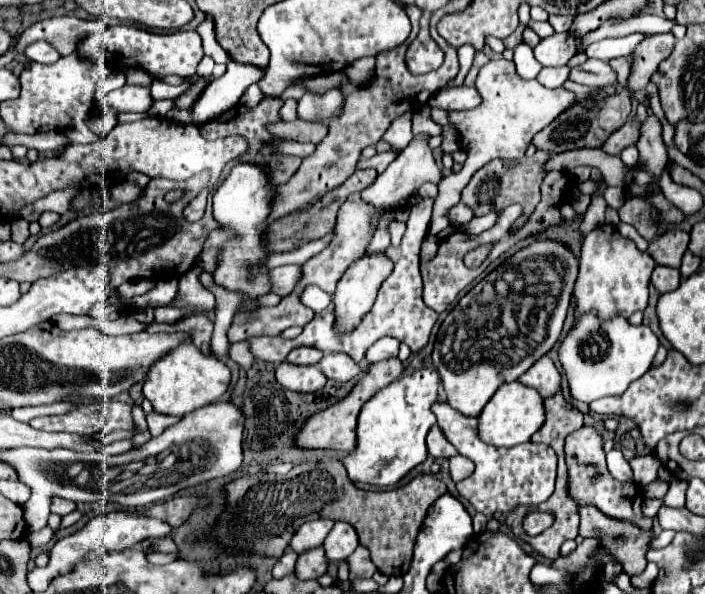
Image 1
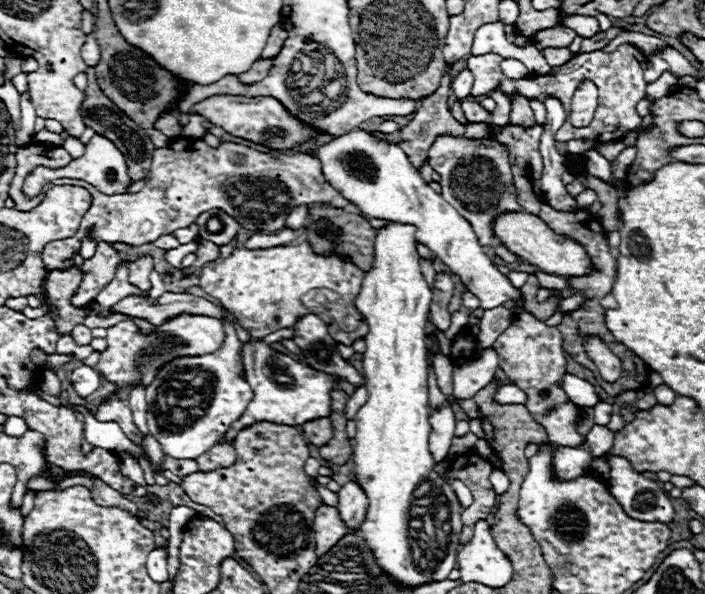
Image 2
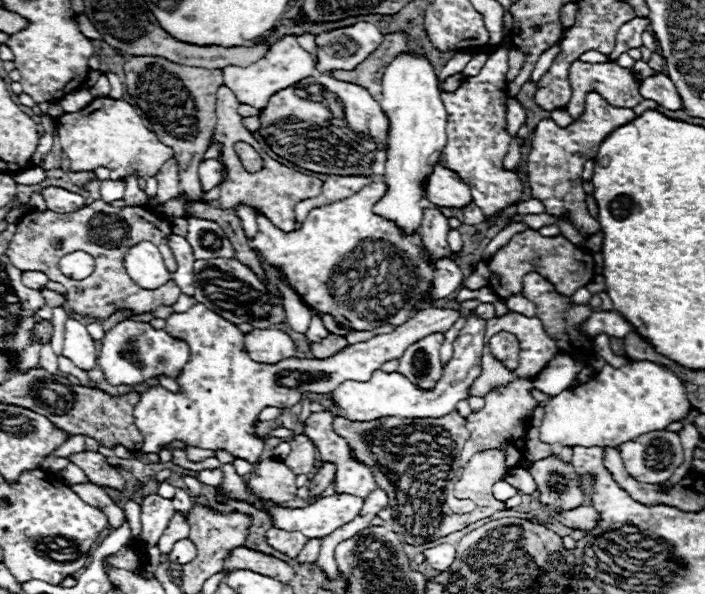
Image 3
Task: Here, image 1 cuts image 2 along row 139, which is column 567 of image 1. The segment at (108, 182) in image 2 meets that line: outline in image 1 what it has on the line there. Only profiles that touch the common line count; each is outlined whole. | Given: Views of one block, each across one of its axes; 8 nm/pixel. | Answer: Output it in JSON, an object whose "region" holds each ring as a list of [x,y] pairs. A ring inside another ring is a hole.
{"region":[[[490,60],[488,64],[484,64],[476,76],[476,90],[482,96],[482,104],[478,104],[472,110],[448,112],[448,120],[460,132],[460,142],[468,158],[458,174],[450,174],[450,178],[444,178],[438,184],[438,196],[430,220],[430,234],[438,234],[440,230],[450,226],[446,212],[448,208],[460,202],[462,188],[468,184],[468,180],[478,168],[482,168],[486,162],[494,158],[502,158],[502,160],[522,158],[534,134],[546,128],[560,112],[564,112],[564,108],[572,106],[572,102],[578,100],[572,92],[564,88],[550,90],[542,86],[538,80],[520,78],[516,74],[514,64],[508,60]]]}

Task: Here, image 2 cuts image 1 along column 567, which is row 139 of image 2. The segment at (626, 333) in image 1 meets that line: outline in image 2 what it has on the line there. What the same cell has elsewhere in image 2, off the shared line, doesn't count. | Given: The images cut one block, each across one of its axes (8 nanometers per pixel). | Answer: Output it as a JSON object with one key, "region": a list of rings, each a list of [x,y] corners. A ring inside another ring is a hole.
{"region":[[[354,130],[320,146],[314,156],[324,164],[326,180],[330,180],[330,184],[334,184],[334,188],[338,188],[346,200],[356,204],[364,216],[418,226],[416,240],[428,246],[436,258],[440,258],[454,274],[462,278],[470,292],[478,296],[482,310],[502,306],[506,300],[514,300],[516,310],[522,310],[524,298],[520,290],[514,288],[486,256],[470,222],[464,220],[456,208],[428,184],[424,184],[420,172],[410,166],[406,154],[396,144],[382,142],[366,130]]]}

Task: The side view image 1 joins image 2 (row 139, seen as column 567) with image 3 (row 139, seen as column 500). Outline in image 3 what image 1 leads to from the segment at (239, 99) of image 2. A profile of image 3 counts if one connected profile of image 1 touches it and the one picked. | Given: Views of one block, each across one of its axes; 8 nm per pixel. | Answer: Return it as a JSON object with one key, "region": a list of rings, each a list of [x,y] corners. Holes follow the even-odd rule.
{"region":[[[326,74],[310,76],[270,96],[266,108],[260,110],[260,128],[256,130],[256,134],[264,138],[264,142],[270,146],[272,152],[312,172],[336,174],[336,176],[382,176],[384,174],[388,118],[384,116],[380,104],[366,92],[366,88],[336,80]],[[308,86],[314,86],[314,98],[302,98],[302,90],[306,90]],[[320,152],[326,152],[326,160],[322,160]]]}

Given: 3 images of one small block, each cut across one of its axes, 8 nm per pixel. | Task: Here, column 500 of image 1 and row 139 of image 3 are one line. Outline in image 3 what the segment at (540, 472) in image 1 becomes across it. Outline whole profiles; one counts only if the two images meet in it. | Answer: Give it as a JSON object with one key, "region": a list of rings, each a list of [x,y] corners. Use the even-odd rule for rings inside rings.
{"region":[[[500,48],[488,56],[478,76],[466,78],[454,92],[442,92],[442,102],[448,112],[448,144],[440,156],[440,166],[450,168],[470,186],[474,202],[486,218],[496,218],[504,208],[516,206],[524,192],[518,174],[502,170],[502,158],[512,142],[506,130],[506,72],[508,48]]]}

